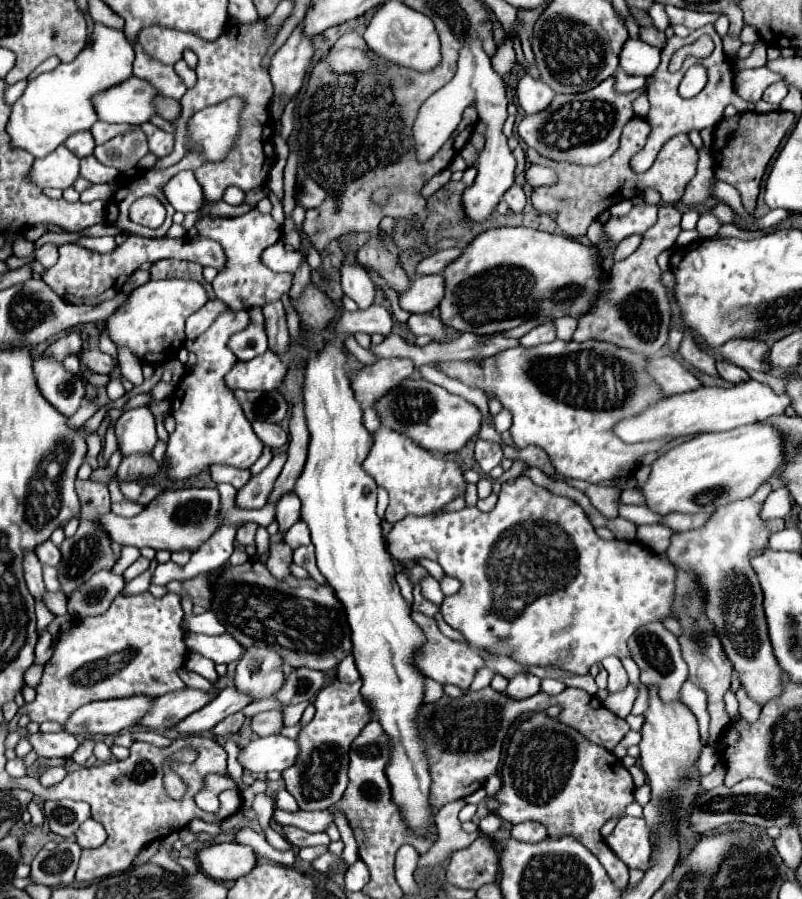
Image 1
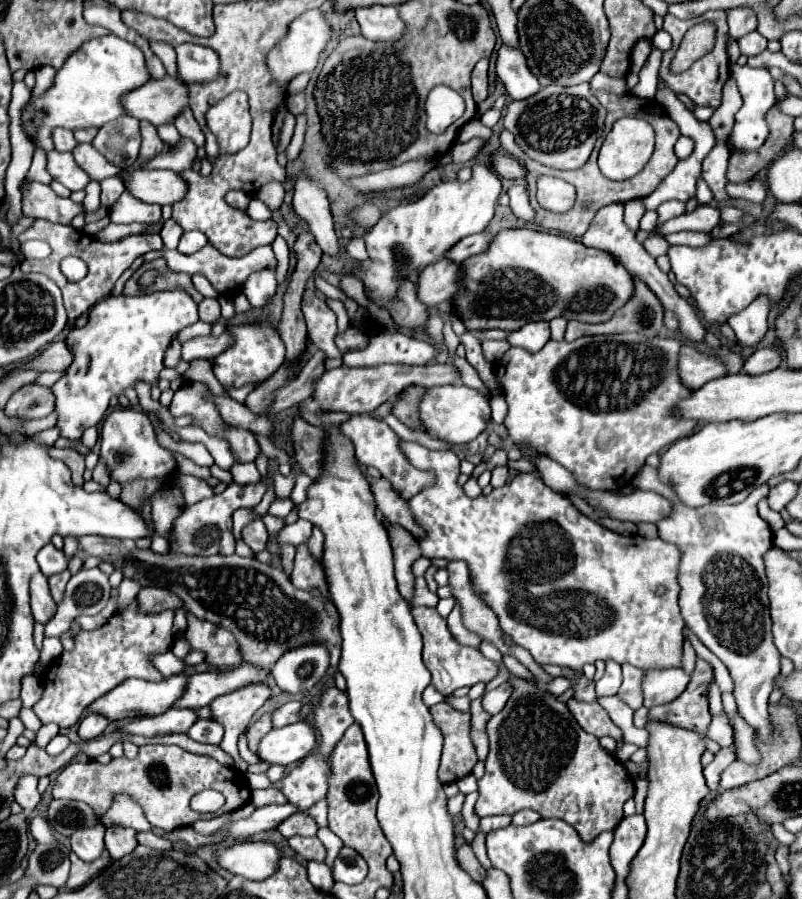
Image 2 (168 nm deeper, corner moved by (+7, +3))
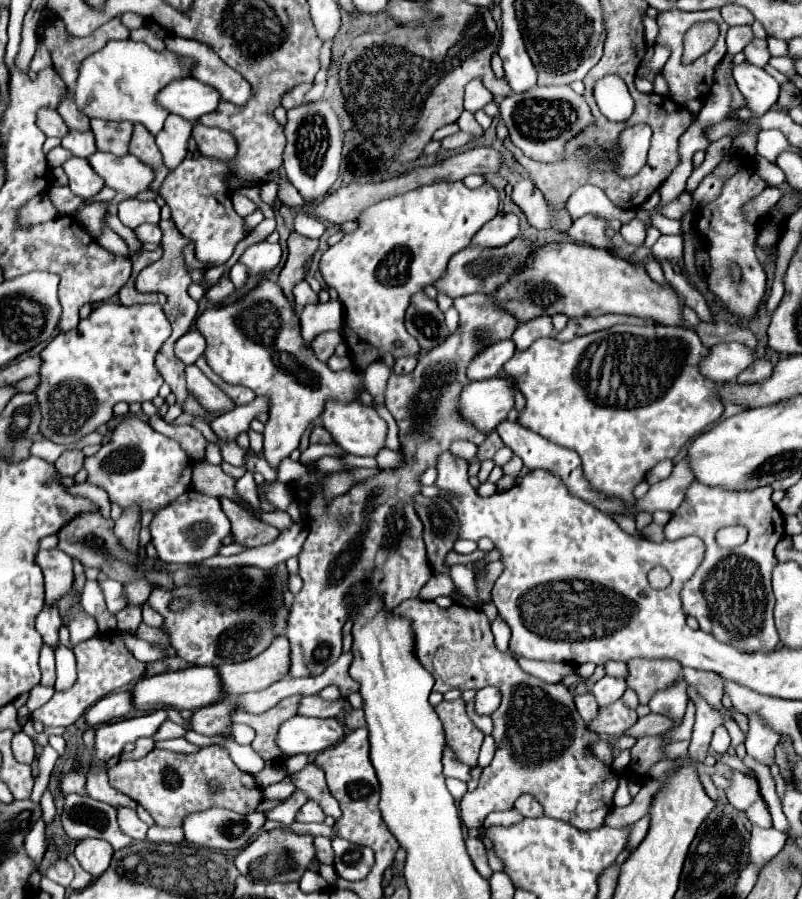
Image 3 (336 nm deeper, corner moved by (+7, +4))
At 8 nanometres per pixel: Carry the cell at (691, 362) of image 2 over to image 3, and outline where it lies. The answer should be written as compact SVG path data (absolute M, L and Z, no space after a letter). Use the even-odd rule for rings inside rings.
M730 342L730 344L716 344L710 352L700 360L700 374L716 384L734 380L748 364L752 364L754 352L748 350L744 344Z

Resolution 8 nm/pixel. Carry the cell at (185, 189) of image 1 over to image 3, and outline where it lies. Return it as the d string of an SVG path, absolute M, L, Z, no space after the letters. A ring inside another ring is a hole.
M96 152L88 158L94 172L104 180L104 184L112 190L116 190L116 196L111 201L108 211L116 215L117 206L122 200L134 198L136 194L150 190L150 184L154 182L154 170L136 160L136 156L128 154L124 158Z

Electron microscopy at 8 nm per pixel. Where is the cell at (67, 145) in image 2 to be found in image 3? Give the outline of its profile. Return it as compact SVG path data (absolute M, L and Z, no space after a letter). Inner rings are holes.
M40 110L38 112L38 126L46 136L56 136L56 138L64 138L68 134L68 126L64 124L64 120L60 120L60 114L56 110Z

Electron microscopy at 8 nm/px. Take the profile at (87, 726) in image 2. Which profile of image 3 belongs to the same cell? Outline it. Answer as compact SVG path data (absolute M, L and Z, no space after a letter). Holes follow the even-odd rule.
M114 692L110 696L104 696L100 702L96 702L88 712L86 712L86 724L90 728L96 728L100 724L116 722L132 712L132 696L130 692Z

